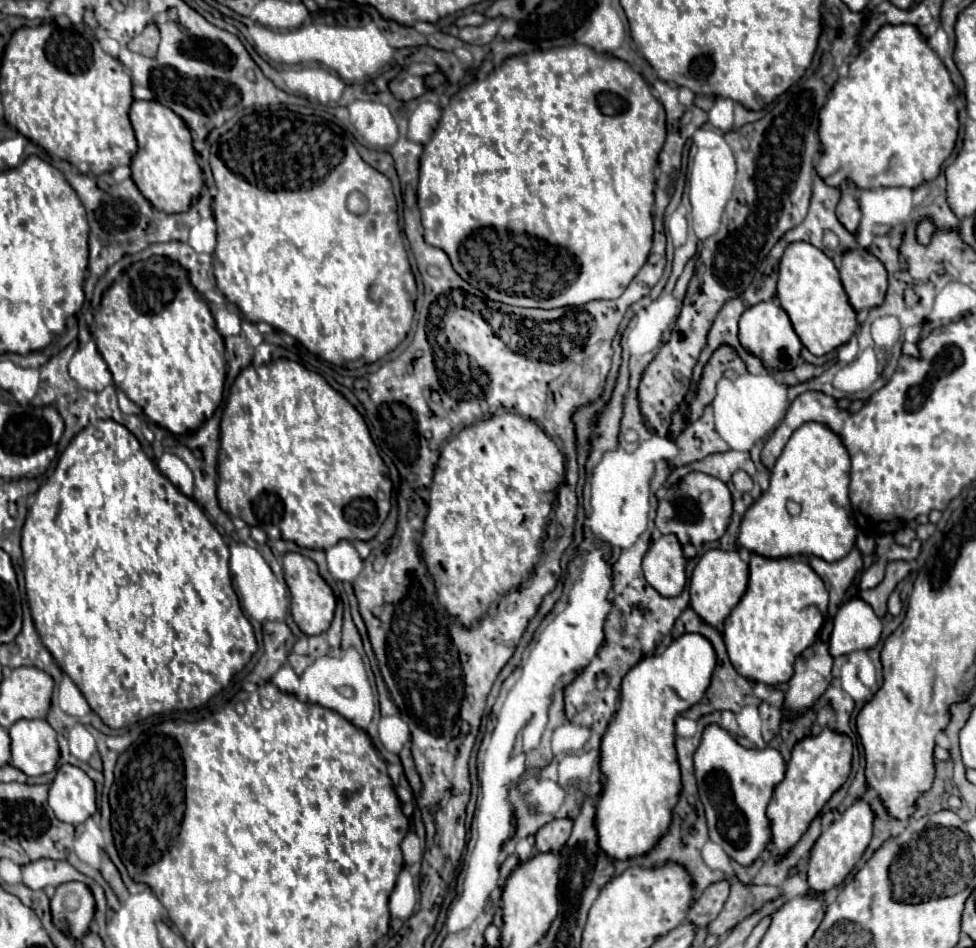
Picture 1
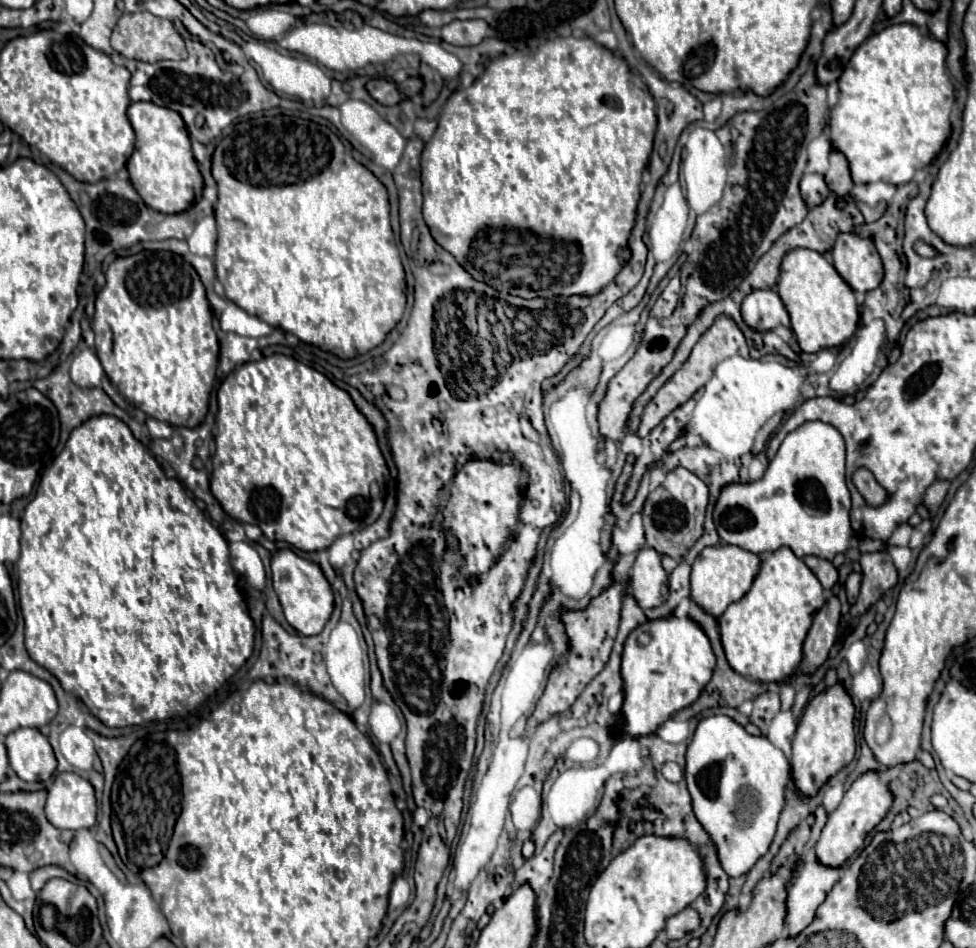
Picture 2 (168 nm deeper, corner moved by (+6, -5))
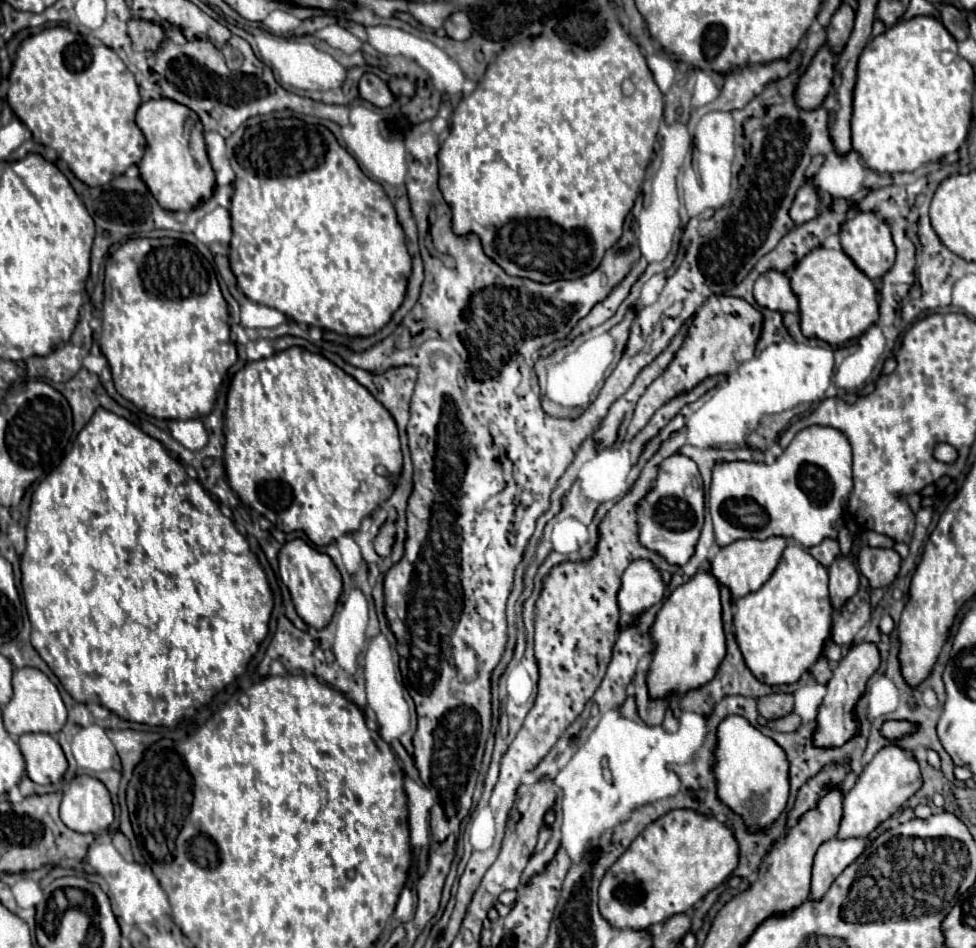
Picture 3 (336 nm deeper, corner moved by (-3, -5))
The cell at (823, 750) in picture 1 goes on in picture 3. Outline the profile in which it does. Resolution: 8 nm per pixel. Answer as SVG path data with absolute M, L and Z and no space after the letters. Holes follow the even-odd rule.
M859 643L859 645L851 645L849 651L841 657L841 661L833 667L833 675L827 683L827 695L823 697L817 713L817 731L813 737L815 745L839 747L859 731L859 723L853 719L853 707L857 699L863 695L867 679L879 669L879 663L881 663L881 655L877 643Z

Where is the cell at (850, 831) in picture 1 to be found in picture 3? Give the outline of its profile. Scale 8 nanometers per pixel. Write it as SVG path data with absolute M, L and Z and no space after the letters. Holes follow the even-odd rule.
M895 743L885 745L881 751L875 753L871 763L865 765L853 789L845 795L843 819L841 819L841 827L837 835L867 837L879 823L883 823L893 813L897 813L903 807L903 803L917 793L919 787L921 787L921 773L919 773L919 765L915 757Z

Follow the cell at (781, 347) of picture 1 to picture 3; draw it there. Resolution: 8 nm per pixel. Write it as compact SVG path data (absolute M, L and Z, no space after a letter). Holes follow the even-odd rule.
M775 269L759 275L759 279L755 281L755 301L761 307L775 309L779 313L799 311L799 301L791 289L789 277Z

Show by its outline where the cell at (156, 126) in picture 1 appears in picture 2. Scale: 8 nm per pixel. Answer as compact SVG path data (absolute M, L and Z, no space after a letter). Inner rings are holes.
M132 103L128 119L136 133L136 149L126 163L130 183L148 207L160 213L182 213L198 199L202 175L190 149L190 137L182 117L154 103Z

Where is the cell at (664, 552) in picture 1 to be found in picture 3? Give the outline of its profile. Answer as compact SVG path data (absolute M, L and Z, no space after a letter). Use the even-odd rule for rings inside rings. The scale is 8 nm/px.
M633 561L621 577L617 605L621 613L629 613L633 619L637 619L651 605L659 603L663 593L665 583L659 571L649 561Z

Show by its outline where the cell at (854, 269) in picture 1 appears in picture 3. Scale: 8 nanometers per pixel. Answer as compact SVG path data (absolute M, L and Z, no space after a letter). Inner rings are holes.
M857 211L841 225L841 247L855 261L855 265L871 279L883 277L887 269L895 263L895 245L891 239L891 229L873 211Z

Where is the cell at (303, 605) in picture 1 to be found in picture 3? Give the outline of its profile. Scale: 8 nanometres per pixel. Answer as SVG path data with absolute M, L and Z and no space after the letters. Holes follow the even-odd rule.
M293 539L293 541L287 541L279 551L279 571L281 571L283 583L291 593L291 599L295 603L299 617L315 629L327 627L337 607L337 599L343 591L341 573L337 571L331 557L313 549L303 539Z

